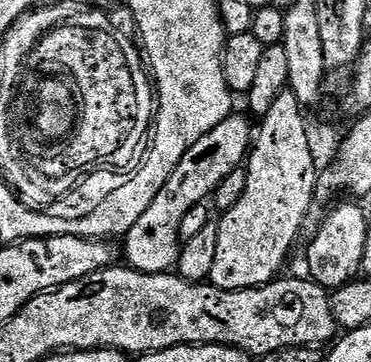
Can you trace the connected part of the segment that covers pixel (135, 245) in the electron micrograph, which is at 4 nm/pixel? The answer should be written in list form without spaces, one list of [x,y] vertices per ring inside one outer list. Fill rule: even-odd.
[[[226,117],[224,123],[216,123],[208,135],[202,136],[197,143],[192,143],[192,147],[188,147],[188,151],[184,151],[184,159],[176,163],[176,171],[172,171],[172,175],[168,175],[168,183],[160,187],[160,195],[152,199],[148,211],[140,215],[136,227],[125,235],[125,264],[129,268],[141,273],[168,273],[177,266],[182,251],[180,223],[184,223],[184,215],[188,215],[192,207],[209,202],[216,187],[224,183],[224,178],[232,175],[232,171],[243,168],[247,160],[252,148],[252,125],[250,129],[251,118],[246,117]]]

